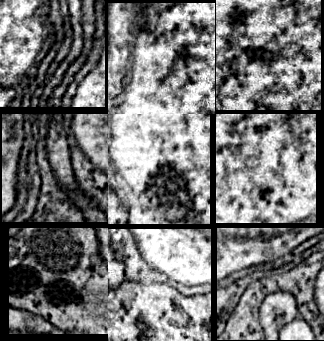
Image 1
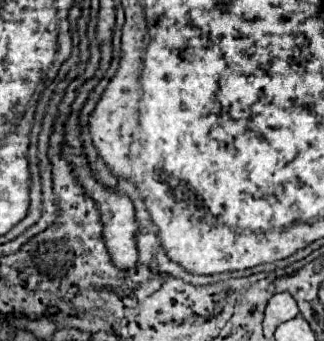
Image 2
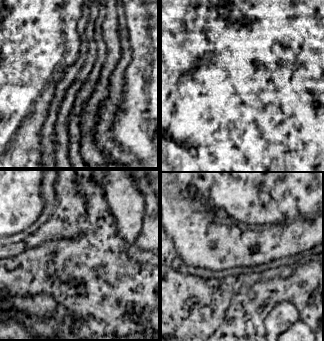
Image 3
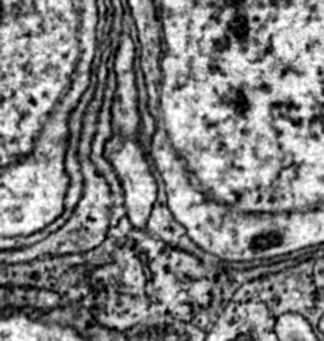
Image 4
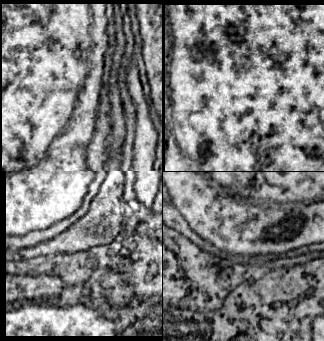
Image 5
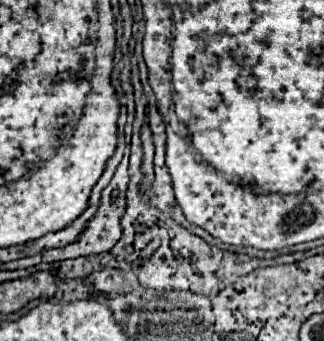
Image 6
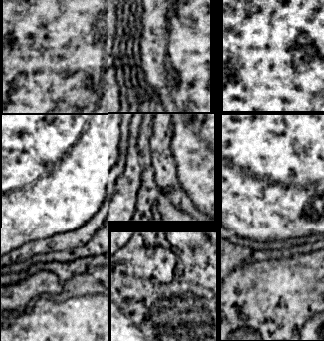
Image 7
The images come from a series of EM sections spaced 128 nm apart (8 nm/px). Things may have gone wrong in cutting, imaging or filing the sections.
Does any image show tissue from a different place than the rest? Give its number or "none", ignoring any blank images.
none

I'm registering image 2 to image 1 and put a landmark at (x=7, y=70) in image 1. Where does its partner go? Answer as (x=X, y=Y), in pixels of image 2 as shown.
(x=11, y=78)

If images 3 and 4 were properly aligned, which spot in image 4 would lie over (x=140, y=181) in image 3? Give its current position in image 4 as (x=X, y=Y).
(x=144, y=184)

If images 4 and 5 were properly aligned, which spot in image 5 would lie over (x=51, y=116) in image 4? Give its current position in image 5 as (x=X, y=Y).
(x=52, y=120)

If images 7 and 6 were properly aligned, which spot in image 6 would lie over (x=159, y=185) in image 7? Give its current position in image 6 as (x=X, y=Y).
(x=161, y=192)

